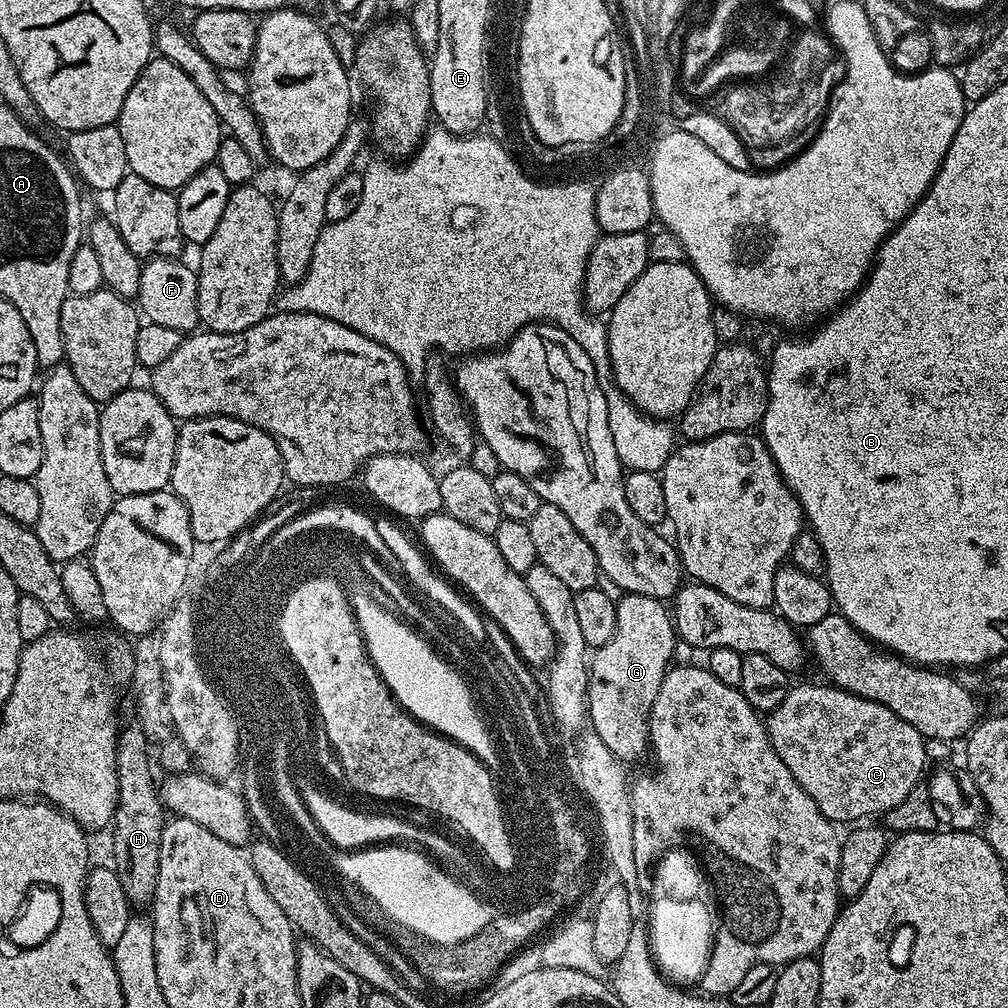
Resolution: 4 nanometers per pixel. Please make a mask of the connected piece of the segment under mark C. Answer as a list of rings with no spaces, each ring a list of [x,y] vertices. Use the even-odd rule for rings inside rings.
[[[827,682],[819,683],[789,687],[786,698],[782,698],[782,706],[775,708],[767,717],[768,737],[778,758],[786,762],[786,770],[790,770],[798,786],[802,786],[802,790],[814,798],[818,810],[822,810],[826,819],[860,822],[887,813],[898,806],[925,775],[924,736],[918,734],[910,722],[902,722],[894,710],[873,700],[843,692]]]

